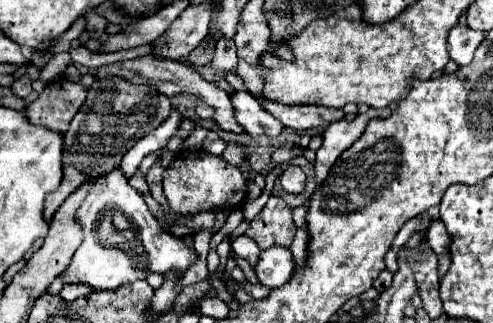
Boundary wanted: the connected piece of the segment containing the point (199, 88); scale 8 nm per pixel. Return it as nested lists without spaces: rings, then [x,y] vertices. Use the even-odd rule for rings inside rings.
[[[145,55],[145,57],[137,57],[131,61],[123,61],[117,65],[107,65],[107,67],[99,67],[97,71],[97,79],[105,79],[105,77],[125,77],[131,83],[147,83],[151,87],[155,87],[159,93],[173,97],[177,93],[191,93],[201,101],[207,101],[209,107],[213,107],[213,117],[211,121],[221,127],[223,131],[233,131],[233,133],[243,133],[245,129],[235,121],[233,115],[233,107],[231,107],[231,97],[229,93],[225,93],[223,89],[219,89],[215,83],[205,81],[193,67],[187,67],[183,63],[175,63],[175,61],[165,61],[165,59],[155,59],[153,55]]]

